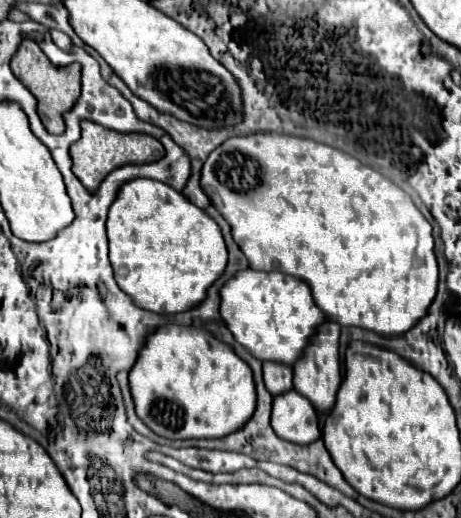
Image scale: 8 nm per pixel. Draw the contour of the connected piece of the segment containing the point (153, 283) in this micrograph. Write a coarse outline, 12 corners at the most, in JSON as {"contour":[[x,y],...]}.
{"contour":[[159,180],[107,216],[119,288],[197,306],[227,266],[219,226]]}

